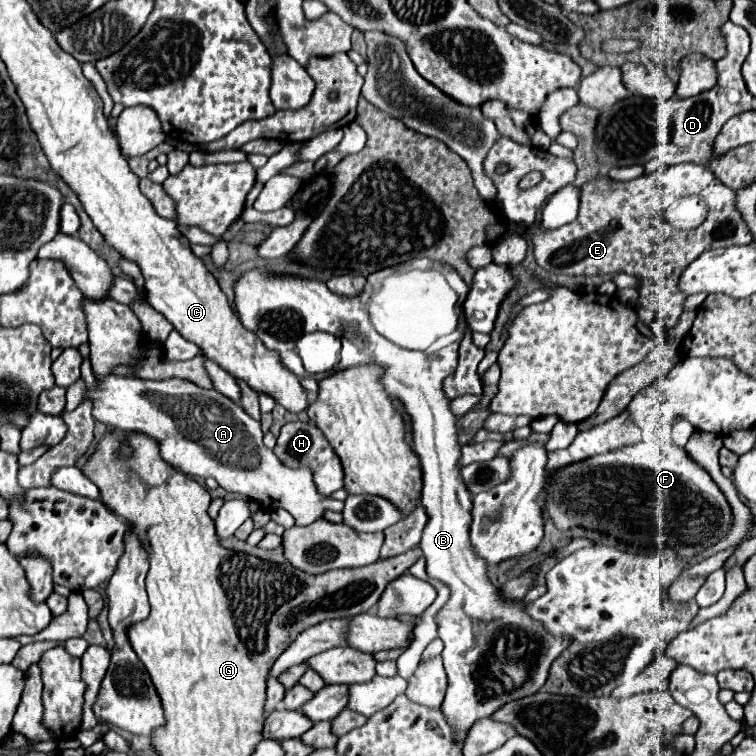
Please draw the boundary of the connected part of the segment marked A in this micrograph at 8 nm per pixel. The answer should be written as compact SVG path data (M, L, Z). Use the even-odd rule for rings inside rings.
M88 358L83 359L81 379L87 382L85 398L93 402L95 420L117 426L123 432L153 436L161 448L161 458L187 476L211 476L227 492L243 494L259 502L265 512L283 508L295 518L297 526L307 526L323 518L325 510L343 510L341 500L319 496L309 468L289 468L281 464L273 450L263 444L261 424L217 390L203 390L179 378L151 382L125 376L107 376L101 386L97 386Z

